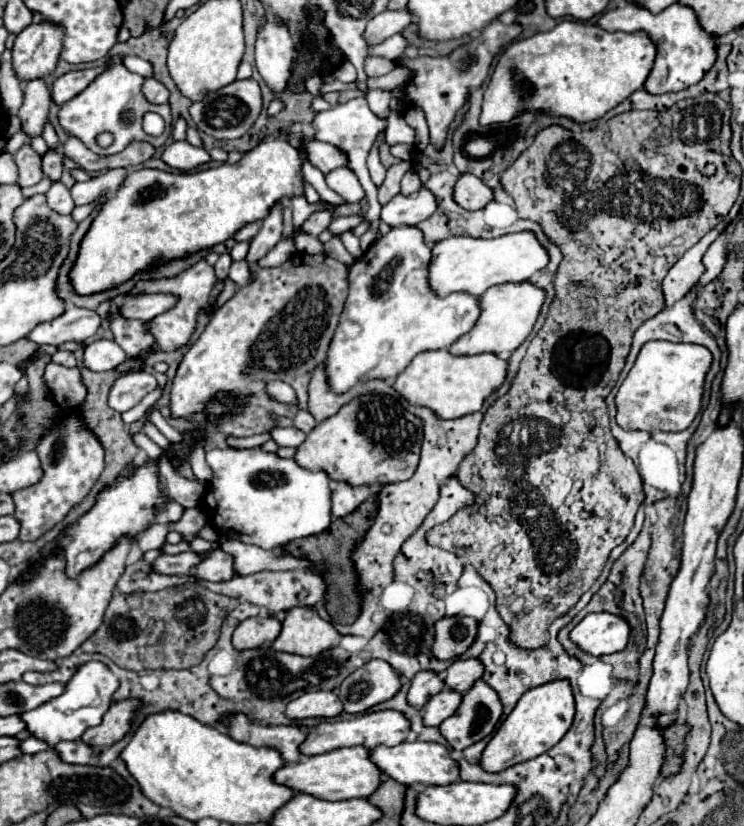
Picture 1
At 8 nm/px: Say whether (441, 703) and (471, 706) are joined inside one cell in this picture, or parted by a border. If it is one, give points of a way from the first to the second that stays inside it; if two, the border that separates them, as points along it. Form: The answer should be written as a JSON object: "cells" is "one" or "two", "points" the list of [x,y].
{"cells":"two","points":[[439,727],[446,718],[450,718],[450,716],[456,713],[456,710],[458,710],[462,703],[463,695]]}

